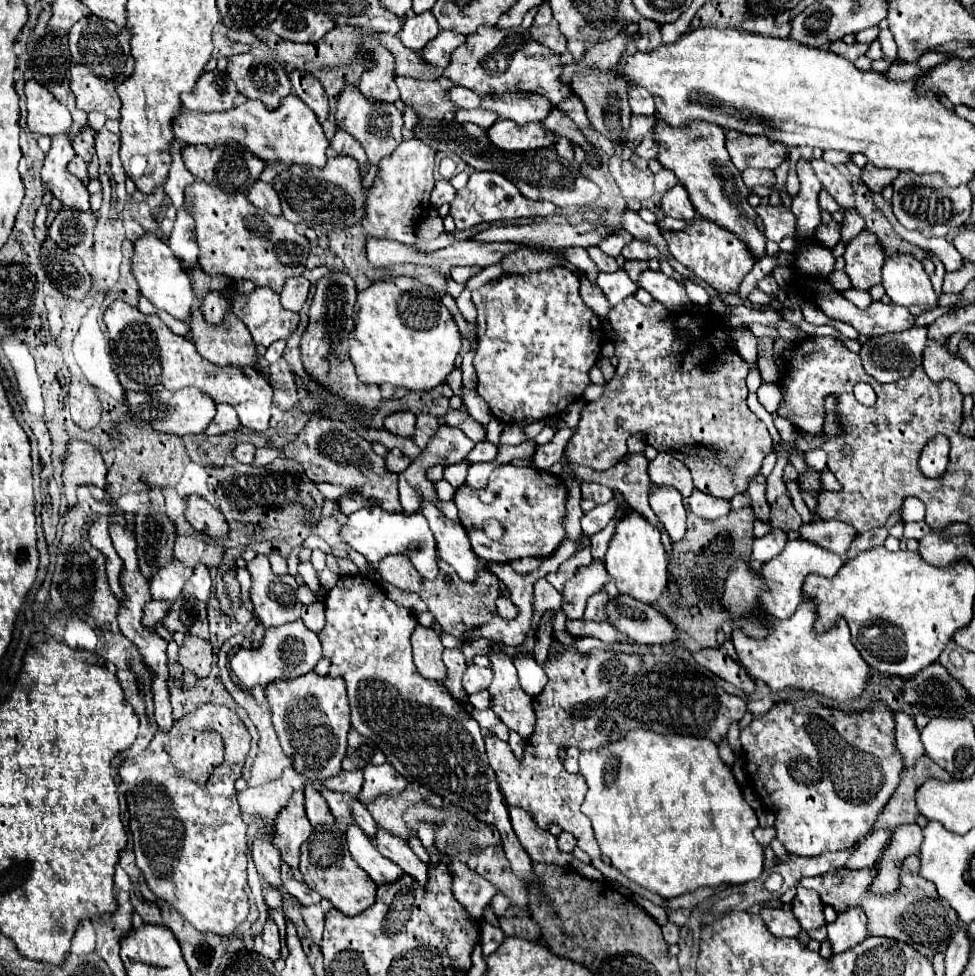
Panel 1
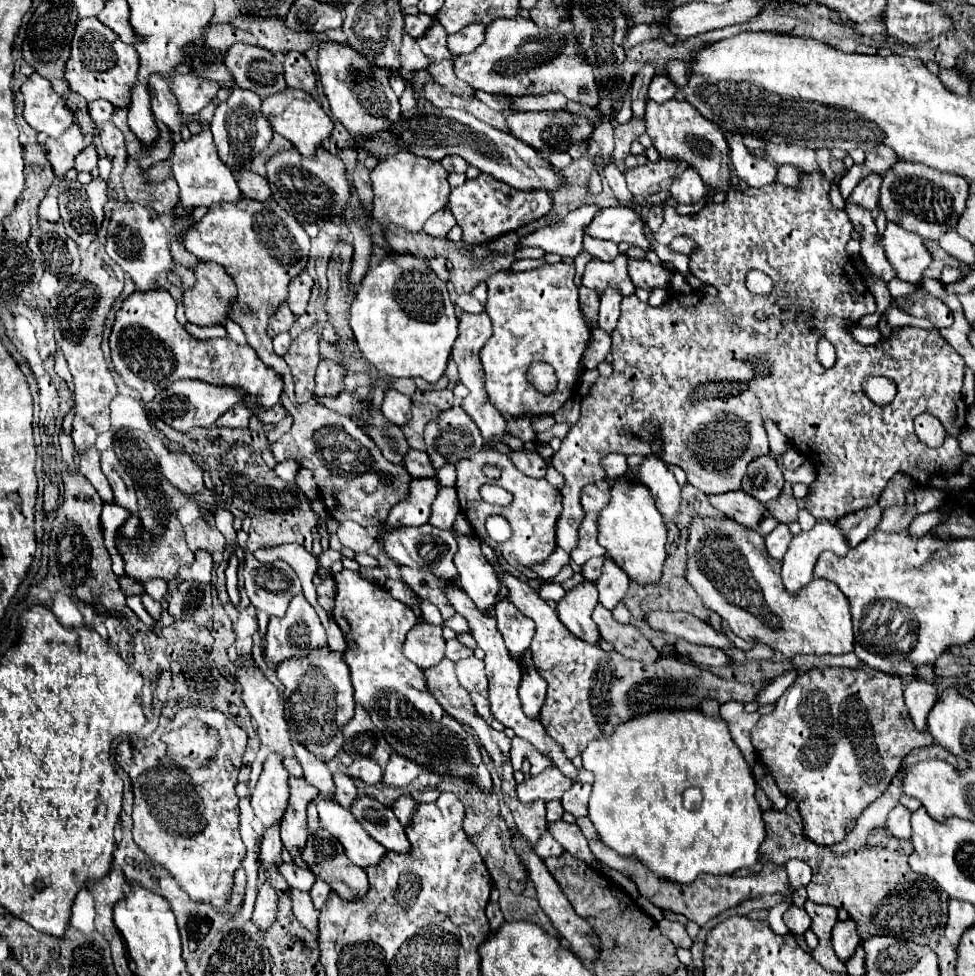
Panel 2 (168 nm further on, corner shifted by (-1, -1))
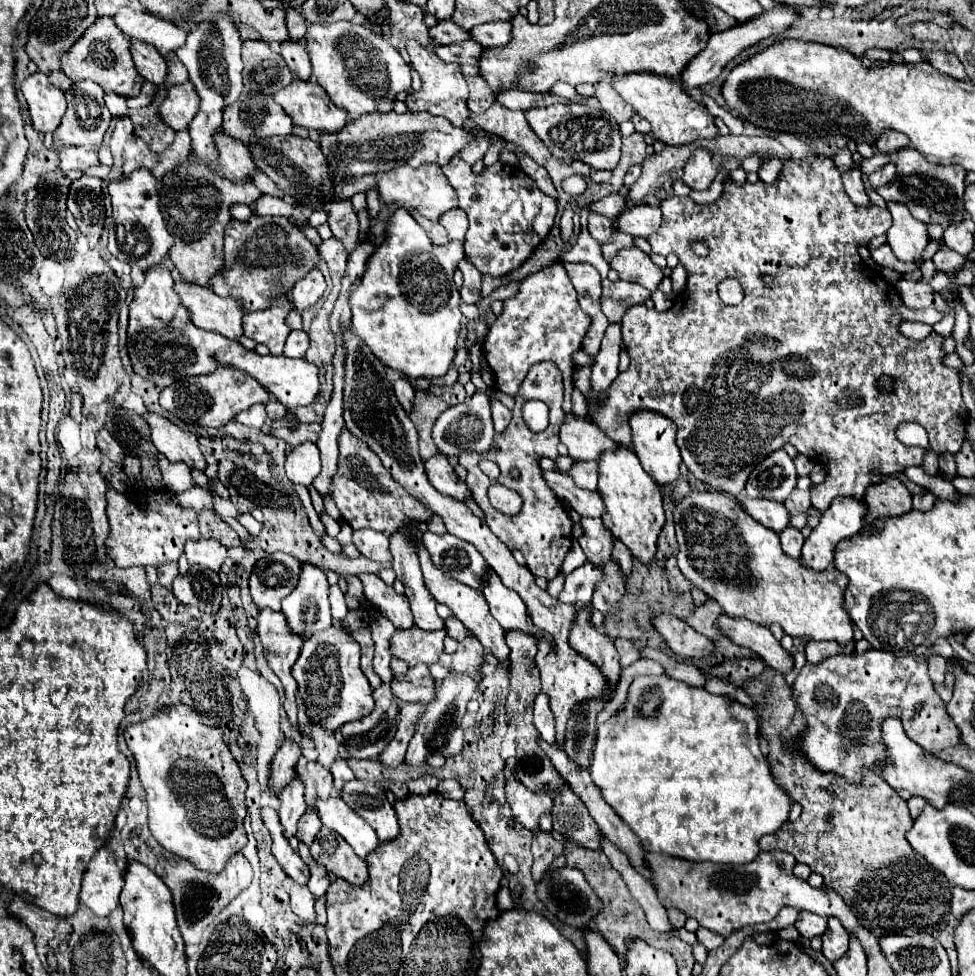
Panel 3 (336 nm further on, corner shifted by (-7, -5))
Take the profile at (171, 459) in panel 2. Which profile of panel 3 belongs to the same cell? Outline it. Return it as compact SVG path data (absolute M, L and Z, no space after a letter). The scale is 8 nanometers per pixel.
M147 412L145 422L149 424L153 444L161 454L169 460L185 460L191 468L205 470L205 458L199 450L195 434L177 428L171 420L155 412Z

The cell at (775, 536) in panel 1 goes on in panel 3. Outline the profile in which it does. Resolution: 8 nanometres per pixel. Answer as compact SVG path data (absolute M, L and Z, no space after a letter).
M789 526L789 528L785 528L783 532L781 532L781 544L783 544L783 550L785 550L785 554L789 554L791 558L801 558L801 546L803 546L803 542L805 542L805 538L803 538L803 534L797 530L797 528L793 528L793 526Z

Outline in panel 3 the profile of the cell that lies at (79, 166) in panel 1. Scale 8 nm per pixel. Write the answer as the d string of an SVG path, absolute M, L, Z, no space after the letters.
M63 146L59 150L59 166L63 172L69 170L87 170L89 166L97 164L97 152L95 150L87 150L83 146Z

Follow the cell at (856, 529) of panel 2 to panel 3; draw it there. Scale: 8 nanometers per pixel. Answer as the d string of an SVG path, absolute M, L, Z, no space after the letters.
M895 478L869 484L865 498L869 506L869 514L865 518L867 524L877 518L903 516L911 510L911 492Z

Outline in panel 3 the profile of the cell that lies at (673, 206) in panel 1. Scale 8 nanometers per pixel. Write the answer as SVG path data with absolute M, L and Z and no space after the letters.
M695 148L683 172L683 182L687 186L693 190L707 190L717 174L717 168L713 166L713 154L707 148Z

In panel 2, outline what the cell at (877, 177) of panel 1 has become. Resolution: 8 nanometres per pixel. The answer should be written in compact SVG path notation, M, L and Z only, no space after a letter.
M875 150L875 154L867 154L865 158L865 168L871 174L879 174L883 176L891 166L895 166L899 162L899 158L895 158L895 154L891 154L891 150Z

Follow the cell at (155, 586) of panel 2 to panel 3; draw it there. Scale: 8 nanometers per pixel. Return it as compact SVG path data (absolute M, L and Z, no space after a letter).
M167 562L167 564L161 564L159 566L159 584L163 586L171 586L173 578L179 574L179 566L177 562Z

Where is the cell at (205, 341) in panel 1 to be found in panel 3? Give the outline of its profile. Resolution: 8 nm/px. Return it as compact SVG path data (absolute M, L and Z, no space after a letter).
M193 156L179 164L177 170L165 174L161 182L159 208L167 222L167 230L173 234L169 260L189 282L209 286L211 276L221 268L223 230L233 220L229 208L235 202L255 204L263 192L253 182L229 182L227 178L221 178L203 162L195 162Z

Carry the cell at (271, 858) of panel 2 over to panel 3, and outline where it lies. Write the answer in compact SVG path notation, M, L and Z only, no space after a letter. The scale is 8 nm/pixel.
M295 774L295 778L291 780L291 784L281 792L279 796L281 800L281 808L279 808L279 818L281 824L285 828L285 836L291 838L297 832L297 822L299 818L305 814L305 810L309 808L305 802L305 786L301 782L301 778Z

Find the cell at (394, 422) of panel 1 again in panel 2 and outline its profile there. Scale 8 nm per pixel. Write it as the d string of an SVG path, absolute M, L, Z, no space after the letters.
M387 390L381 412L397 426L405 426L411 420L411 400L397 390Z

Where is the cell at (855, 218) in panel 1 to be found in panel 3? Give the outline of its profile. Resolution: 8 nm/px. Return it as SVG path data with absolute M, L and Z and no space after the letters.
M889 162L889 164L881 166L879 170L875 170L873 174L869 174L869 182L871 182L873 188L877 188L877 186L883 186L883 184L891 182L893 176L895 176L895 164Z

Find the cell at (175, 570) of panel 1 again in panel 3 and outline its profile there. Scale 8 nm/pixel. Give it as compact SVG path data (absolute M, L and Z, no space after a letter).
M107 488L107 520L109 520L109 536L105 540L107 554L113 558L113 562L121 568L125 566L161 566L171 560L179 560L183 554L183 546L187 538L199 538L199 522L197 512L193 508L183 508L175 500L171 500L171 494L167 492L155 492L155 490L139 490L139 488L127 488L131 492L117 492L115 488Z

